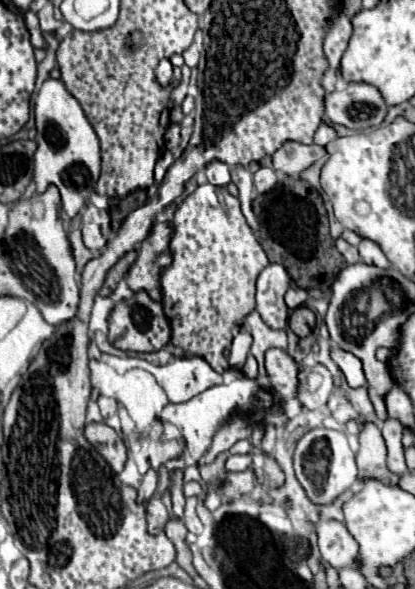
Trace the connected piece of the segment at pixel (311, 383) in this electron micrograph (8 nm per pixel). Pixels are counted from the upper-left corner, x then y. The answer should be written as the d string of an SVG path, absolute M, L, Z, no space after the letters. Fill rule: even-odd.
M317 364L313 370L309 370L301 382L301 390L299 390L299 400L305 408L309 410L319 410L327 404L331 392L333 392L333 376L331 372Z

